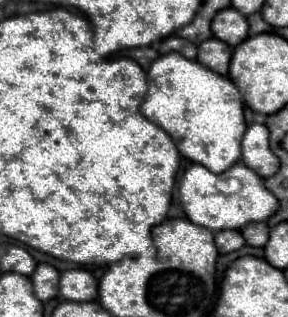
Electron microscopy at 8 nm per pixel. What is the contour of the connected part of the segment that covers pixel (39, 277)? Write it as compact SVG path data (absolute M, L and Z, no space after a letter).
M38 263L32 275L32 283L34 283L34 293L38 295L40 301L46 301L58 295L58 275L60 273L52 265Z

